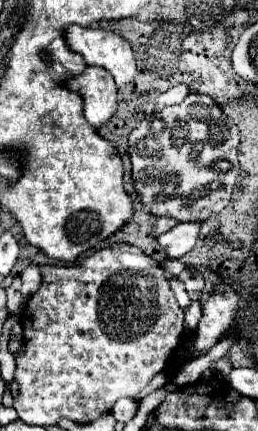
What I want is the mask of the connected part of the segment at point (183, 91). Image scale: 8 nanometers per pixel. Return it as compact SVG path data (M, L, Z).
M178 83L178 85L170 87L168 91L164 91L164 93L158 95L158 101L156 101L154 111L160 111L160 109L164 109L164 107L172 107L172 105L178 105L188 93L192 93L192 91L190 91L190 87L184 85L184 83Z

